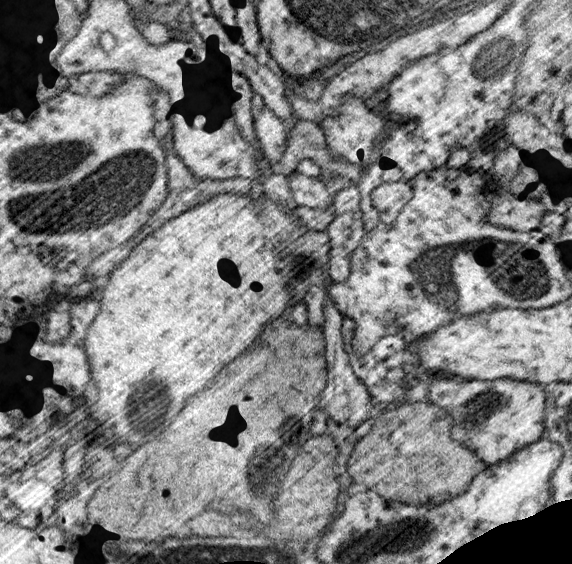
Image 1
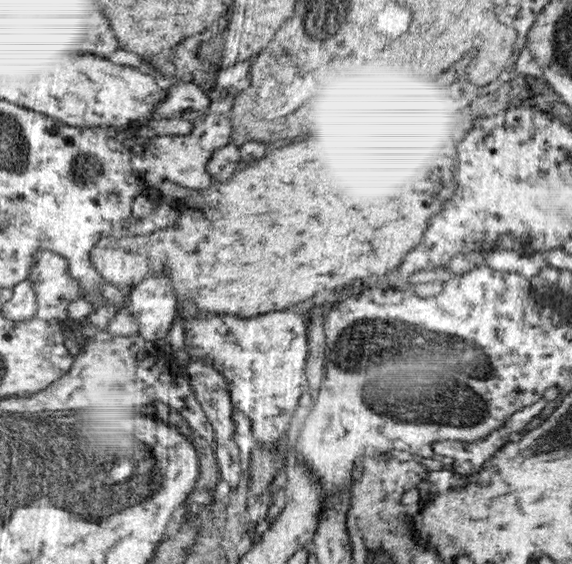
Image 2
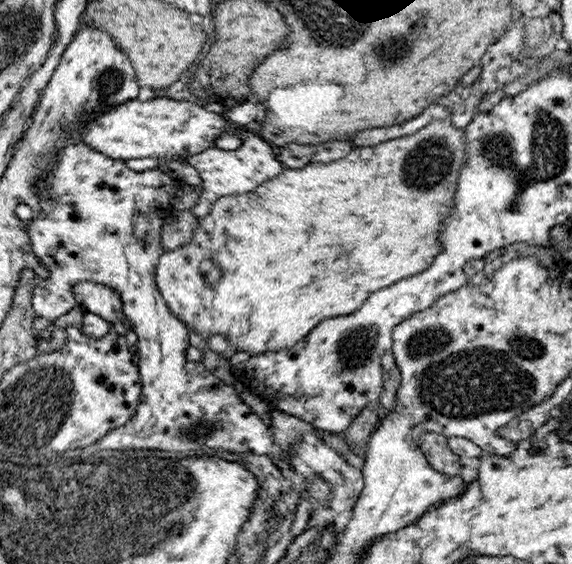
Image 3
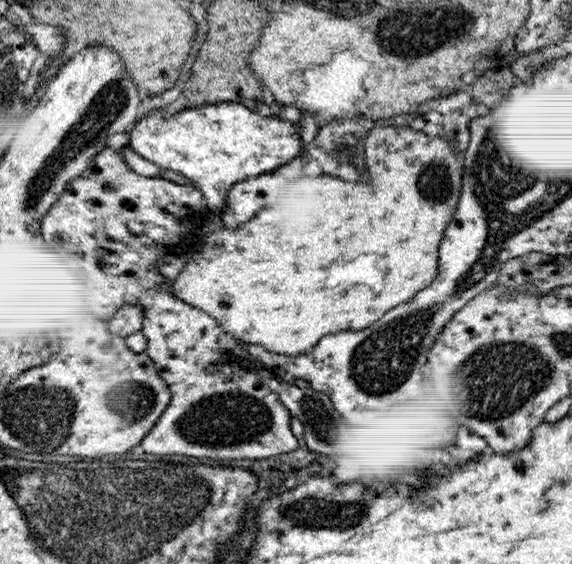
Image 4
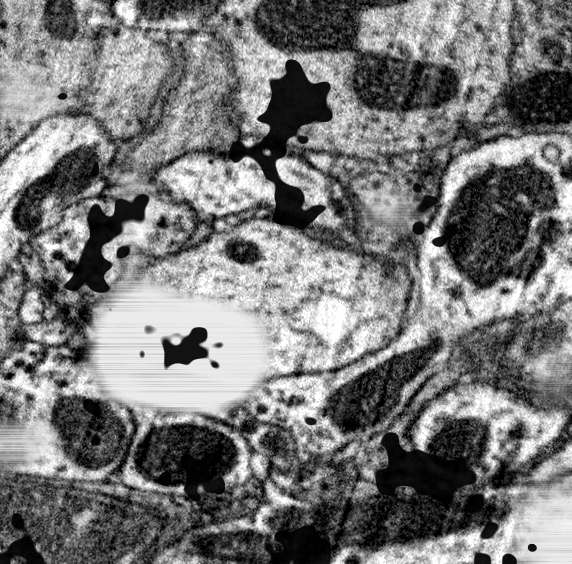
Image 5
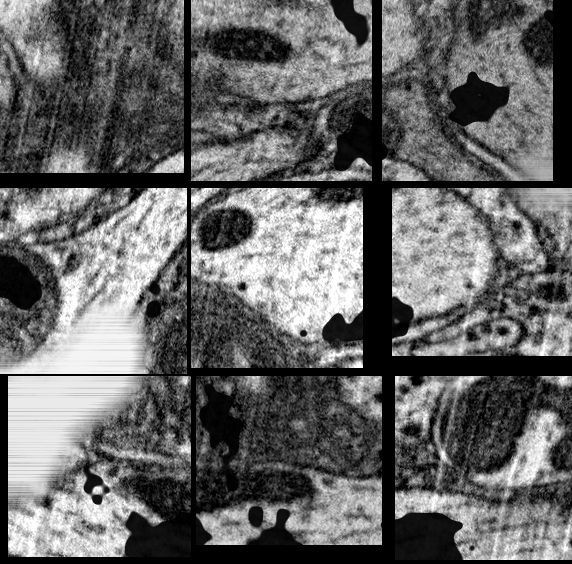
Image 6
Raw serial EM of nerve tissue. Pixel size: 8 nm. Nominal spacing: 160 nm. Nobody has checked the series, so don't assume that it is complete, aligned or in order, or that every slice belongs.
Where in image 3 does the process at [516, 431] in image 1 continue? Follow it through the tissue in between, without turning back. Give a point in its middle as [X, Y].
[94, 71]

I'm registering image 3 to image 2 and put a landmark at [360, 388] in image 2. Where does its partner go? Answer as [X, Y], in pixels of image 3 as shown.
[422, 386]

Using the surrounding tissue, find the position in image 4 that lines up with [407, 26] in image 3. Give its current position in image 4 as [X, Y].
[429, 16]

